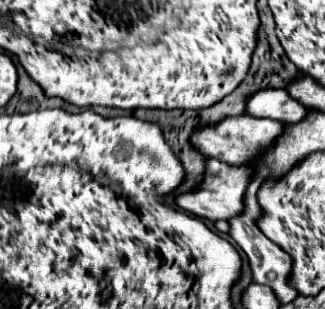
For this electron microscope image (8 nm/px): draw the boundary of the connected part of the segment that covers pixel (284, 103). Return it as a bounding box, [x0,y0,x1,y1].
[246,90,306,124]

